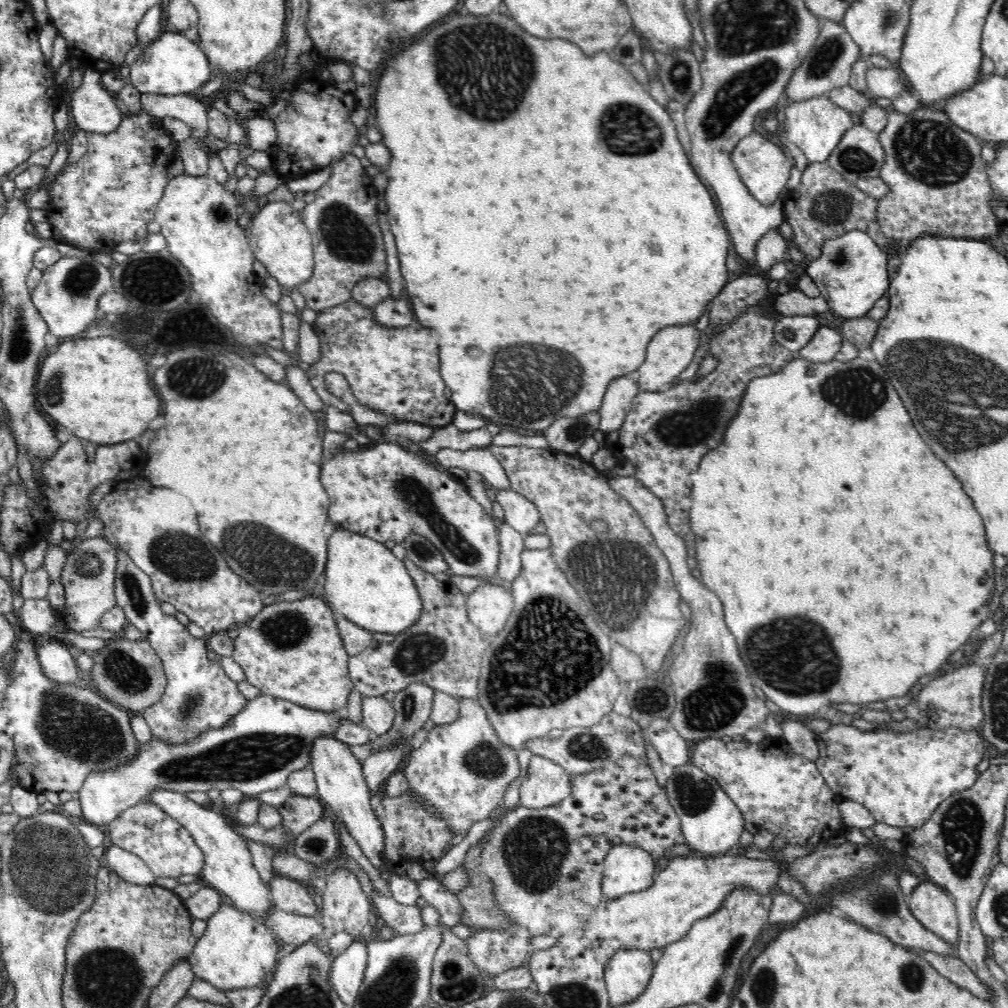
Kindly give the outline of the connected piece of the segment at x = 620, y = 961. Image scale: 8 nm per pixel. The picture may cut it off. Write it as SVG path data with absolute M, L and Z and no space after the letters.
M623 949L604 966L604 980L611 1006L623 1005L640 997L654 972L649 951Z

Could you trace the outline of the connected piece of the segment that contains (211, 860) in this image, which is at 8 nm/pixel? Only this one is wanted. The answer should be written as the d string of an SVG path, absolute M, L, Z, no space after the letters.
M156 788L150 794L150 802L164 810L168 817L174 818L174 821L190 832L196 845L204 854L202 876L206 878L207 883L220 894L230 896L234 906L242 912L253 917L256 916L263 921L264 916L270 910L272 899L268 896L268 886L262 882L260 874L254 867L252 856L248 850L248 840L232 830L218 810L210 808L208 805L199 806L179 792Z

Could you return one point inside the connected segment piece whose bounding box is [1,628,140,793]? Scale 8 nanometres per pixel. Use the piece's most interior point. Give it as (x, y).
(61, 734)

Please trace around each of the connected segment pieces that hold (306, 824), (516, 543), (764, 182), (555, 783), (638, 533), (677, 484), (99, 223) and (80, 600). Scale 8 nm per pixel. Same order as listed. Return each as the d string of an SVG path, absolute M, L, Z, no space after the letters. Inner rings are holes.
M293 794L279 807L284 825L290 831L290 837L296 839L308 828L317 824L324 814L329 814L324 803L317 797Z
M504 522L497 526L500 547L497 576L500 579L511 582L520 574L522 564L522 552L526 549L522 533Z
M755 131L742 138L734 146L730 157L732 157L732 163L734 163L734 167L736 167L750 194L764 206L773 205L779 199L780 194L784 193L786 182L790 178L790 170L792 170L792 165L795 164L787 152L768 141L762 133L756 133Z
M532 755L526 770L519 787L521 804L525 808L544 809L562 802L570 794L569 772L553 760Z
M490 444L488 449L494 453L494 456L498 458L500 465L504 468L506 475L508 476L508 481L510 481L511 489L518 492L522 496L525 496L530 502L533 502L540 513L540 520L544 522L545 528L547 528L547 535L551 540L550 553L552 553L552 557L556 563L558 563L558 567L562 569L562 572L566 575L570 584L578 593L580 593L580 597L582 597L582 601L586 602L587 610L590 610L590 614L594 614L594 618L598 620L598 624L600 624L600 628L604 630L605 633L610 634L610 632L614 632L614 630L622 630L623 628L630 628L626 634L624 634L624 646L626 648L630 648L634 654L638 654L640 656L640 660L644 662L645 668L655 676L661 676L662 673L662 665L665 664L665 659L670 658L670 648L672 648L672 644L676 638L678 638L678 634L680 634L680 630L684 628L684 624L686 624L687 620L682 615L680 611L680 601L681 596L676 589L676 585L674 584L674 579L670 570L670 563L668 559L665 557L665 554L658 548L654 537L651 535L650 530L644 524L644 521L640 518L638 511L634 509L632 505L623 497L620 496L616 491L610 486L608 476L603 475L600 471L598 471L592 464L583 460L578 454L576 456L572 454L566 454L564 452L554 451L550 446L547 448L534 449L531 447L501 447ZM596 519L602 519L602 521L606 521L606 525L608 525L608 530L604 530L604 532L597 532L591 527L591 522Z
M745 275L737 277L736 279L730 278L728 282L726 282L726 286L720 290L720 294L714 298L711 302L711 306L709 309L709 331L714 330L714 336L711 336L709 340L709 347L712 355L716 359L718 359L718 364L714 368L713 372L706 374L704 377L698 378L697 381L692 379L686 379L685 381L680 381L678 384L673 387L667 388L665 391L660 393L650 393L650 392L642 392L633 399L632 407L630 410L626 412L626 420L624 420L624 424L622 424L622 428L617 432L608 432L605 434L605 444L606 447L609 448L618 458L620 456L624 456L628 463L630 463L636 469L636 474L633 476L640 481L648 490L651 490L661 501L664 503L663 506L666 506L666 510L670 508L670 512L676 512L676 516L682 516L684 514L684 510L686 510L687 505L686 497L684 495L684 490L682 490L682 486L684 486L684 482L680 482L680 480L684 480L684 472L680 472L680 470L690 470L694 474L696 470L699 468L699 463L702 461L702 458L706 452L710 452L710 450L714 450L718 444L722 444L722 440L724 440L724 430L726 430L726 426L730 424L730 418L734 418L734 414L738 414L738 404L740 404L740 400L742 400L742 394L746 392L746 386L748 386L748 382L752 380L752 378L756 378L758 376L766 376L766 374L774 374L782 371L792 360L794 356L794 352L783 348L782 346L777 344L774 335L774 328L776 318L779 313L777 313L774 308L773 301L771 300L774 296L770 293L768 289L768 280L766 277L760 277L755 275Z
M145 109L139 117L136 117L136 115L130 112L126 115L122 113L122 117L123 122L121 123L121 126L118 127L118 130L110 132L110 134L86 132L88 141L87 154L84 155L83 159L77 162L76 165L66 167L65 171L63 172L63 176L61 176L53 184L53 195L50 196L47 206L47 222L49 222L52 226L53 240L58 240L58 242L66 242L66 244L72 244L72 246L78 246L78 248L85 248L90 253L95 253L100 250L113 250L117 244L120 244L120 242L126 242L126 240L133 240L141 243L145 239L146 235L149 234L146 226L148 226L148 222L153 220L155 206L158 204L158 202L160 202L164 188L166 188L166 182L168 182L166 171L169 169L170 160L174 155L176 155L178 142L168 134L168 131L161 124L161 120L145 112Z
M94 537L78 543L76 548L66 556L61 572L61 584L64 589L65 610L60 613L61 620L67 628L78 633L94 630L101 623L103 615L115 608L116 593L114 582L117 577L118 557L114 543L104 537Z

